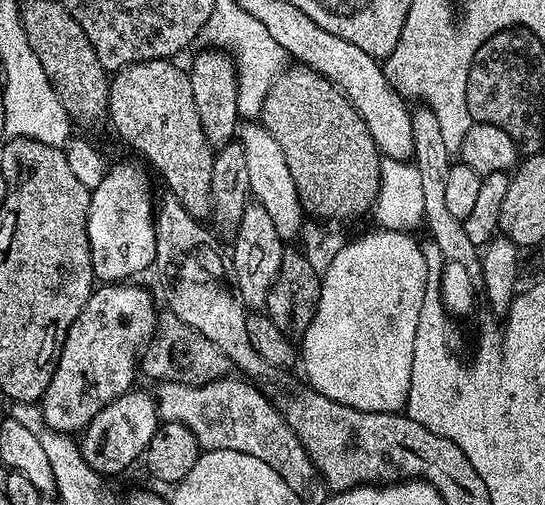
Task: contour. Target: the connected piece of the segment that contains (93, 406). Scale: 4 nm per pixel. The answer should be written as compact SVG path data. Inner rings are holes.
M104 283L93 288L86 307L74 319L54 379L42 398L45 422L51 428L65 435L79 434L102 407L135 386L136 360L141 360L146 342L157 336L158 313L156 317L155 299L142 286L132 284L136 283Z

